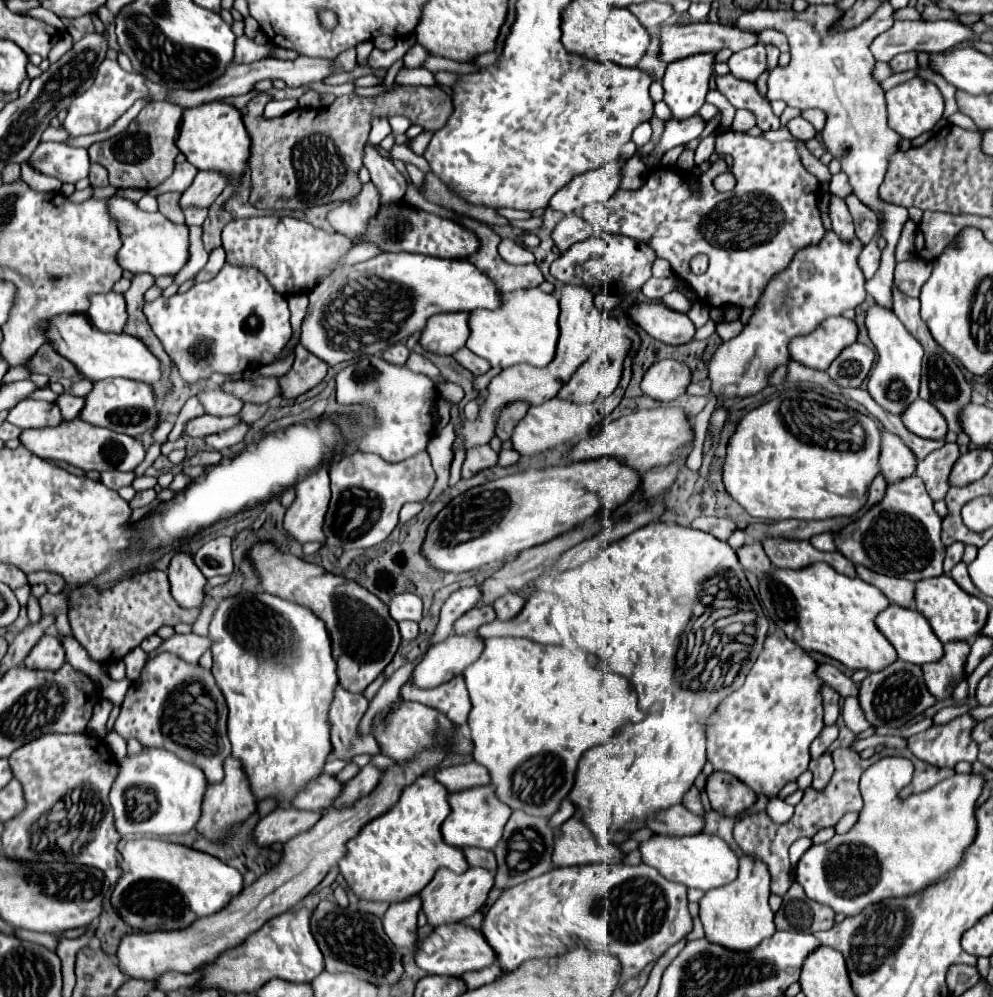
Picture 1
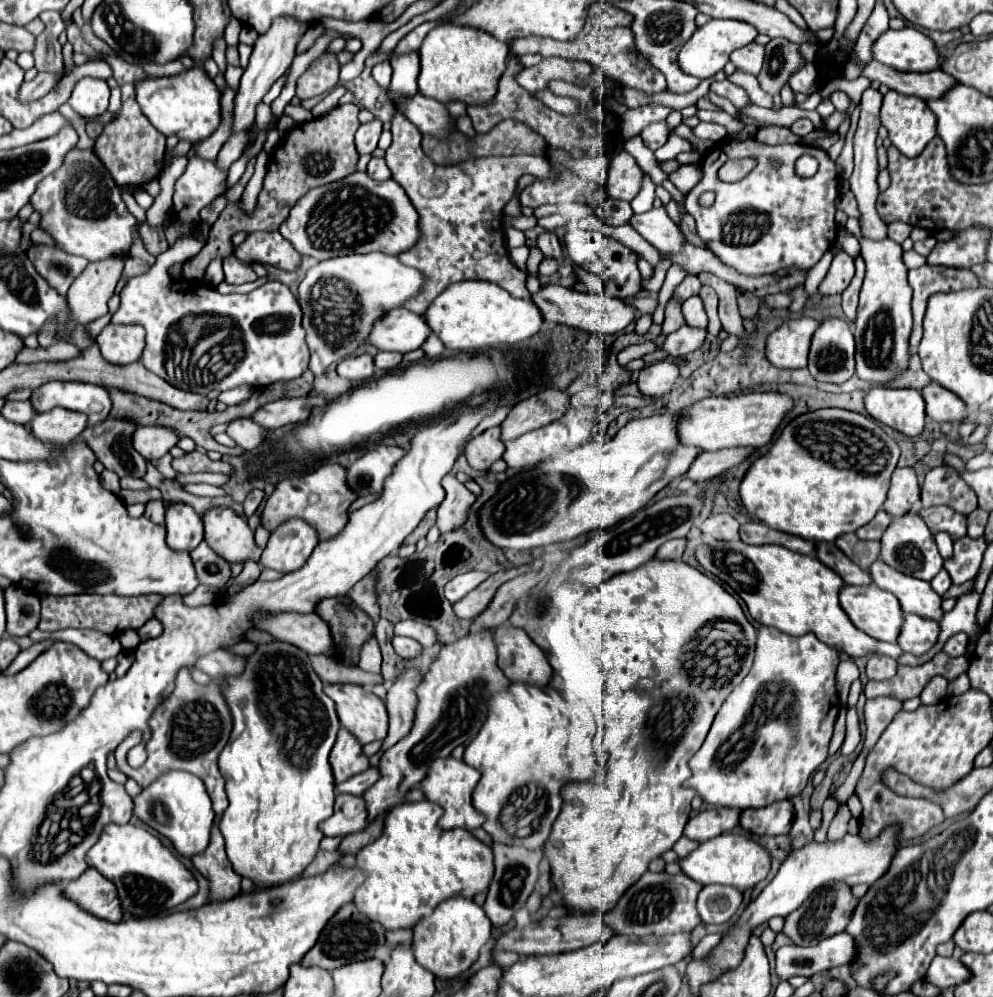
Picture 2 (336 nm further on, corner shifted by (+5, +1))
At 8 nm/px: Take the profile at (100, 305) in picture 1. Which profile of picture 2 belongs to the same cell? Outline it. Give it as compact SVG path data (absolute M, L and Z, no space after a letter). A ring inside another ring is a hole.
M109 323L97 337L103 359L113 365L129 365L141 359L145 347L145 331L139 325Z

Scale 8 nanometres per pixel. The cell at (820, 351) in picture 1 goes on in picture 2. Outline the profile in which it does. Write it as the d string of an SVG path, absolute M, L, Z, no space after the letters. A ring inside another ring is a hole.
M797 317L781 323L765 339L765 357L771 365L781 369L807 367L807 347L819 321L811 317Z

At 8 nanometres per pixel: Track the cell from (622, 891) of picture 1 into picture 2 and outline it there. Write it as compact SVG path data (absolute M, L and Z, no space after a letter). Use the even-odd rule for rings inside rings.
M647 871L639 883L631 885L629 891L619 899L615 909L603 915L609 927L617 935L675 935L679 931L693 931L701 919L695 909L695 901L699 891L703 889L701 883L693 881L691 877L679 873L651 873Z

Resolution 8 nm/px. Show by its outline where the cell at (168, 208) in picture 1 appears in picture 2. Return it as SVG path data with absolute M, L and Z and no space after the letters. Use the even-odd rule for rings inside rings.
M143 223L139 231L141 231L141 241L143 241L145 249L147 249L151 255L157 257L159 253L163 253L163 251L169 249L163 227L149 227L149 225Z

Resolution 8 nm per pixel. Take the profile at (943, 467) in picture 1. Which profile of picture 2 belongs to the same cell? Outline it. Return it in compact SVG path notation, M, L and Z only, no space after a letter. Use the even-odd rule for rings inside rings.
M941 465L927 473L921 489L921 503L923 507L947 505L963 515L969 515L977 509L977 495L957 471Z

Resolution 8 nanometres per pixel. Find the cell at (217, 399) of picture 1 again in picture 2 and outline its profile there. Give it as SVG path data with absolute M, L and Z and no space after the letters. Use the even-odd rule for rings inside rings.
M239 419L239 421L233 421L229 427L227 427L227 435L245 451L251 451L255 447L259 447L265 437L267 437L267 429L261 427L259 423L251 421L251 419Z

